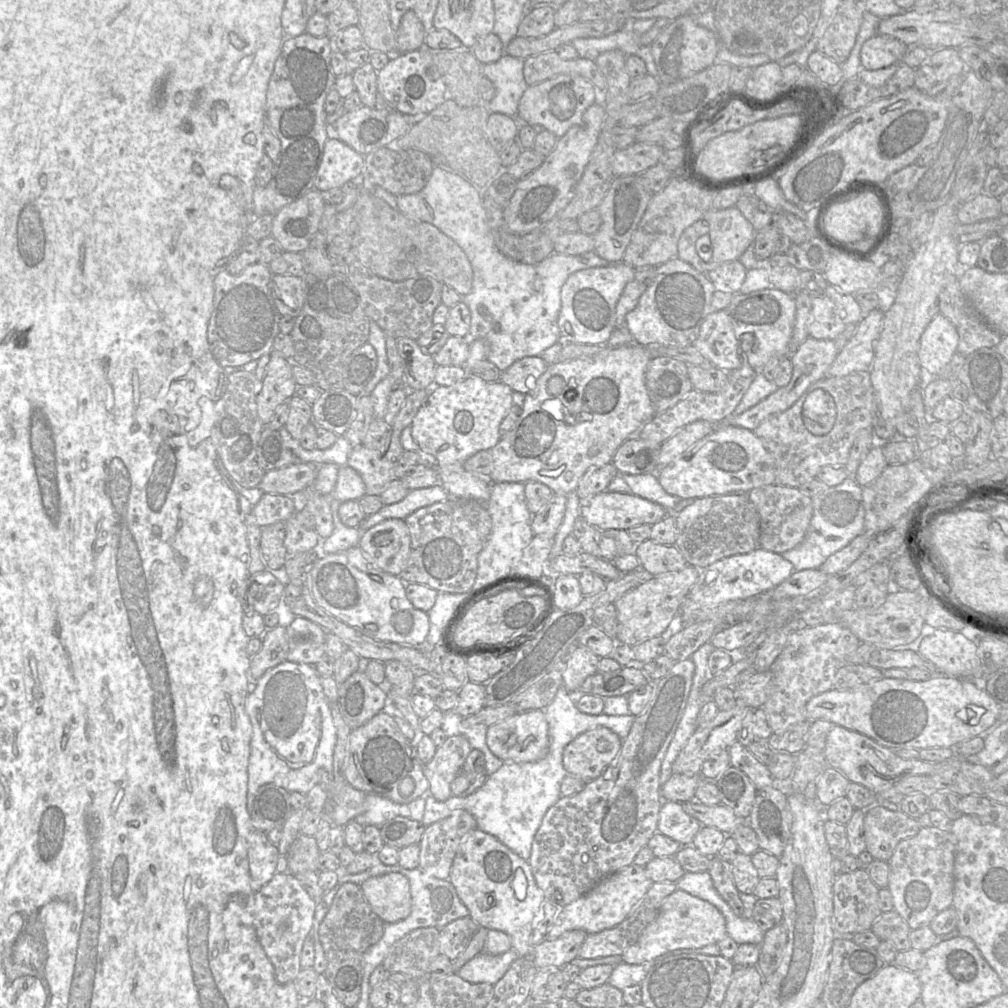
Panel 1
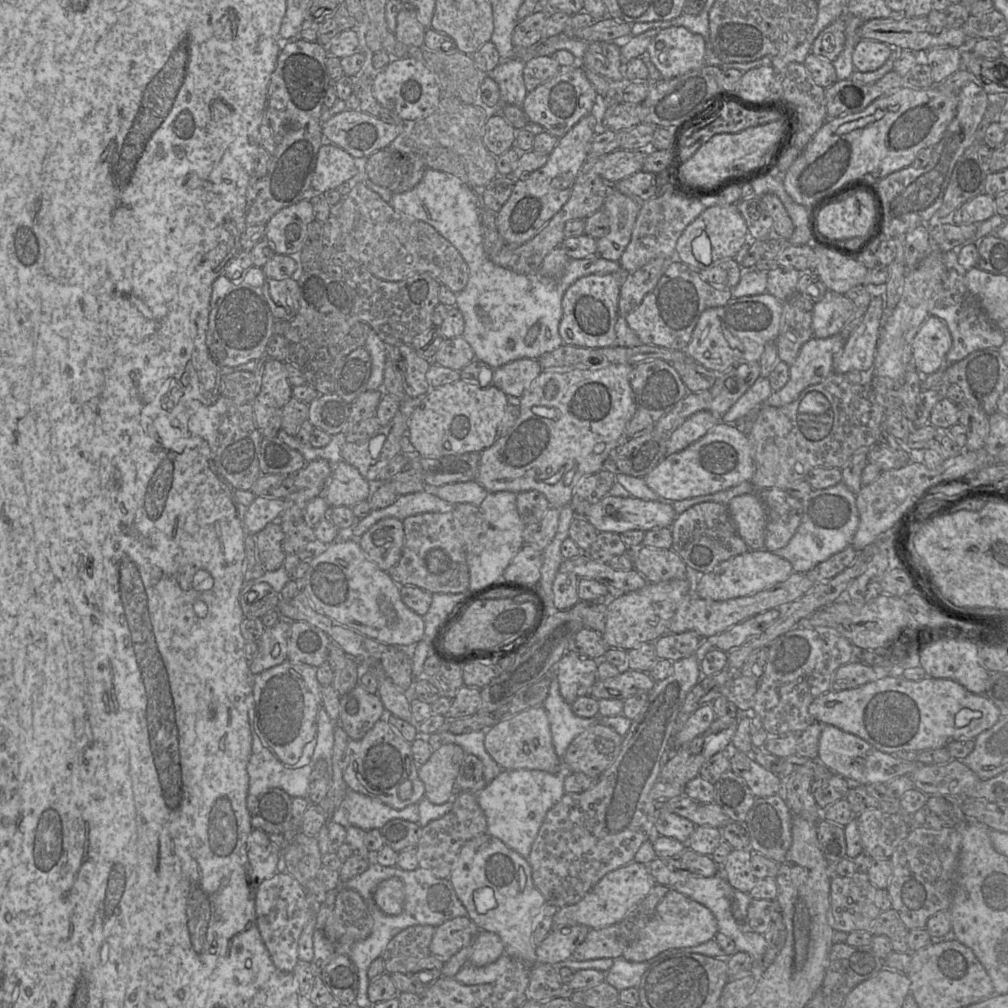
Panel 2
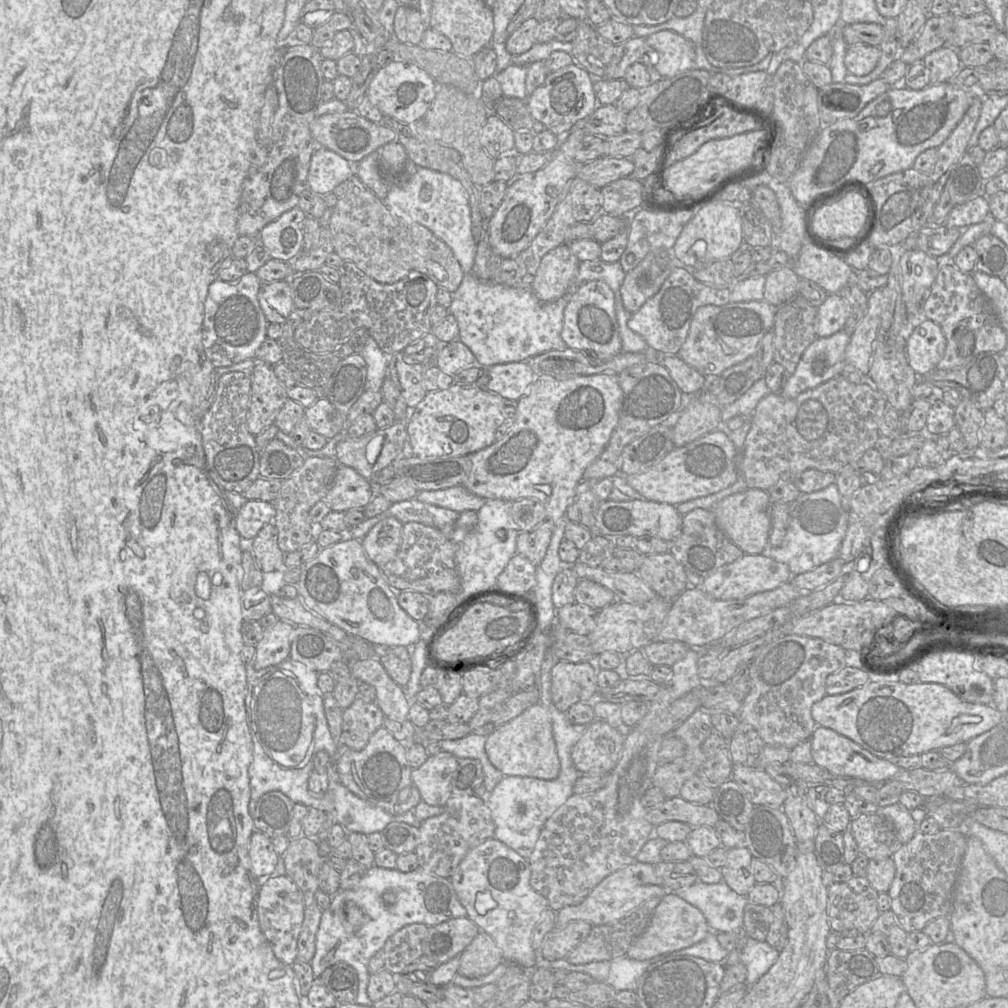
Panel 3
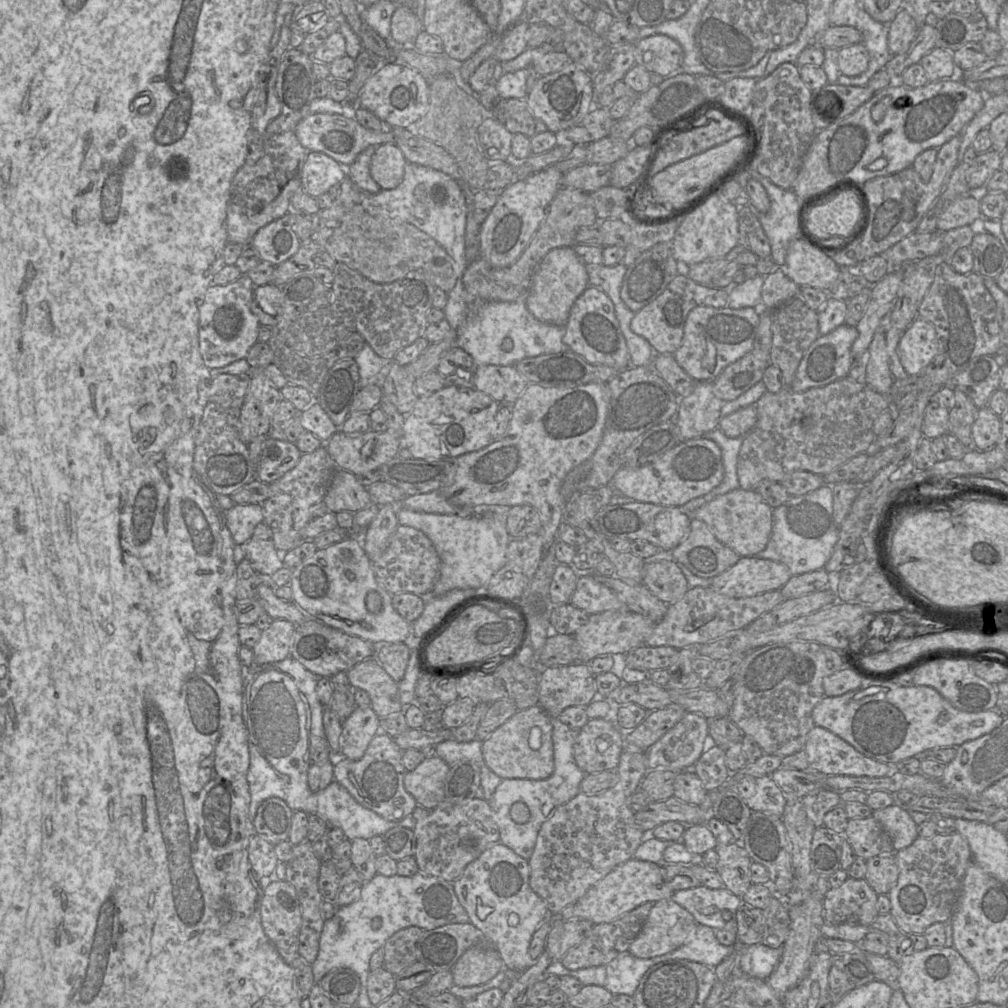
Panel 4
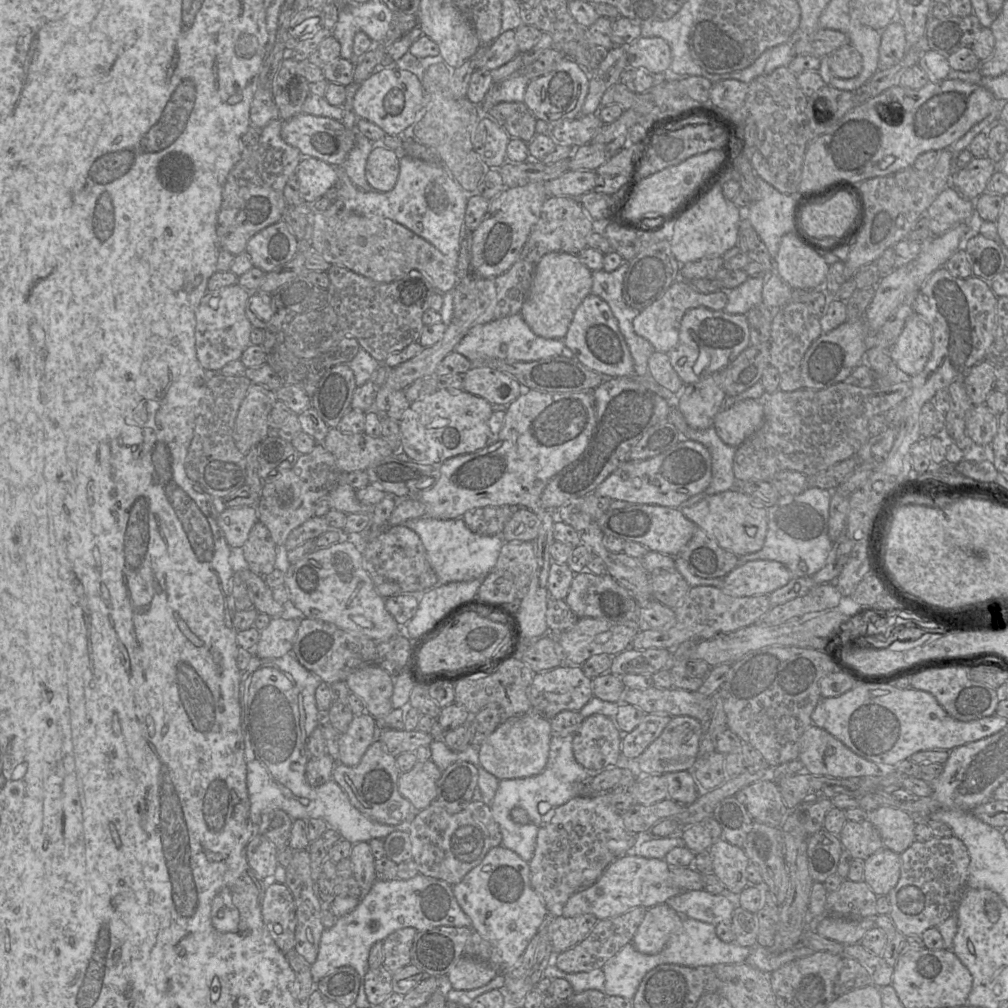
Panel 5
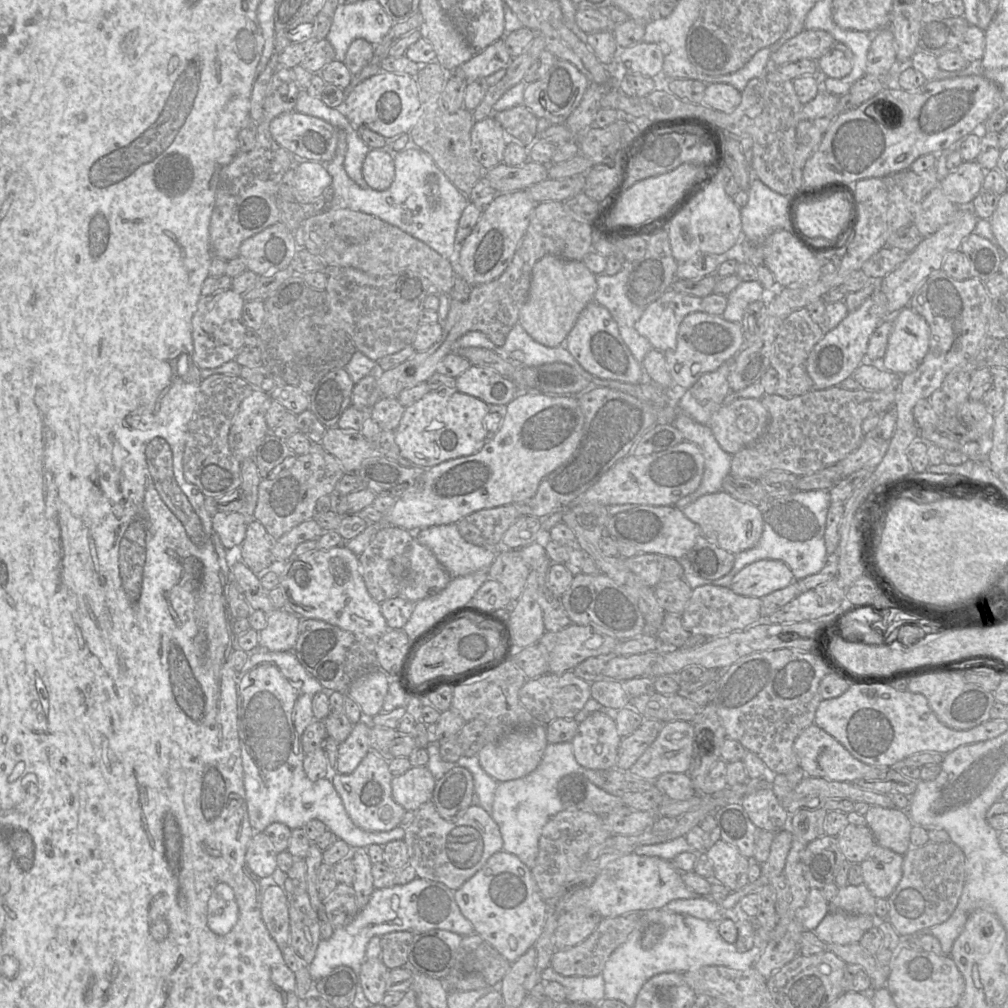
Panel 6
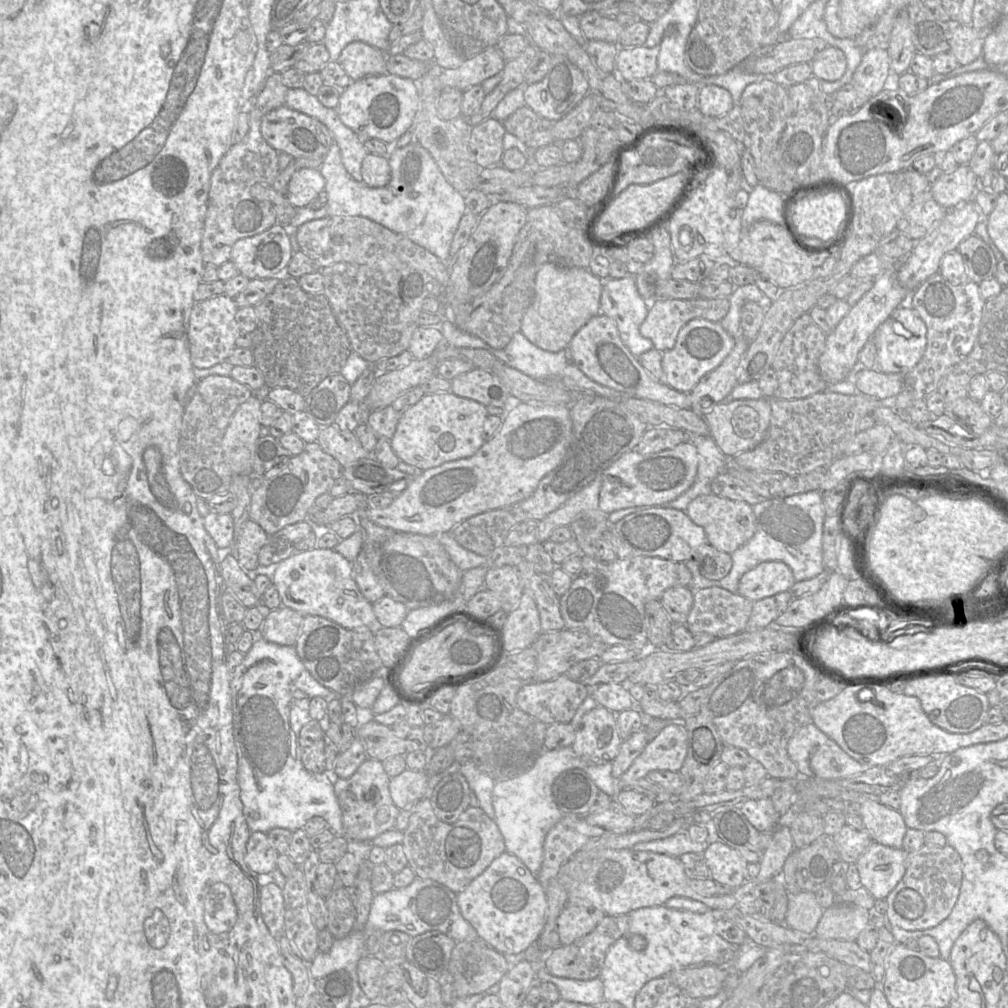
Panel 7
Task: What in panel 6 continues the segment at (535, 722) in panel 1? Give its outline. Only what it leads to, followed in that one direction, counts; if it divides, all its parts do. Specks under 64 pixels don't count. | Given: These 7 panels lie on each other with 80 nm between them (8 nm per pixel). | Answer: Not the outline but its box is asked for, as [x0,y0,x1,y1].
[478,723,548,783]

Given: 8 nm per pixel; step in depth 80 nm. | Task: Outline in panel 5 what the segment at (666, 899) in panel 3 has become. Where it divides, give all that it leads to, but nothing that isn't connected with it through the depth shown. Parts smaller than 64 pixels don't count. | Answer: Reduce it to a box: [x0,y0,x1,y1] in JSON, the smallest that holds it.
[631,903,683,954]

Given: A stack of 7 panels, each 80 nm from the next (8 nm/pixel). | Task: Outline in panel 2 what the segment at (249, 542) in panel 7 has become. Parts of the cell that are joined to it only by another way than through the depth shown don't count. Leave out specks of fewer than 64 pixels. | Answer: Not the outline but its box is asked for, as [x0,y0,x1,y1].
[256,521,286,571]

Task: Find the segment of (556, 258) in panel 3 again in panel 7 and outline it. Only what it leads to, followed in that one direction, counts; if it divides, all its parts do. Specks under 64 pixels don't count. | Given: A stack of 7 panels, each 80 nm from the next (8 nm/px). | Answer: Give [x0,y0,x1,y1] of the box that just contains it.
[520,263,603,352]

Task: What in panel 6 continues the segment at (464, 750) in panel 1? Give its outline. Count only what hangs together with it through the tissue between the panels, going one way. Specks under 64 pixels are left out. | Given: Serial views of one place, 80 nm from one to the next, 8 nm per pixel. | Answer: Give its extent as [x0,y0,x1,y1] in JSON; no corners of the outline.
[393,766,436,811]

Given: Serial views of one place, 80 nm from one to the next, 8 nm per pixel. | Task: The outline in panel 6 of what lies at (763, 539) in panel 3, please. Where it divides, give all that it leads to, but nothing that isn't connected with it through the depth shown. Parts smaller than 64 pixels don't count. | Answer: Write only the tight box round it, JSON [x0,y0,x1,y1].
[682,491,763,554]

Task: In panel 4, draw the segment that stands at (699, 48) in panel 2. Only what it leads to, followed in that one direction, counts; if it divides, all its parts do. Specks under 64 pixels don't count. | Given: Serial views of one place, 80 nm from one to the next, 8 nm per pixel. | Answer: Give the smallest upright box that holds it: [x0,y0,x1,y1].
[636,34,683,78]

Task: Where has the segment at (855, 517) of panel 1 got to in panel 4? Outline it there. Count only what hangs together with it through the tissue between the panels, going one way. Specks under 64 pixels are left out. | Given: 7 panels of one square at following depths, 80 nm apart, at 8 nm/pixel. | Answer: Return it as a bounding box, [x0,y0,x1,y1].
[752,486,839,576]

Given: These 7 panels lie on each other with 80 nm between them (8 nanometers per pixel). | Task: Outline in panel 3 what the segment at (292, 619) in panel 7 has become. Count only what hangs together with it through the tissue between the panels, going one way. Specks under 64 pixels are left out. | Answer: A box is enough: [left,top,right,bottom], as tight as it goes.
[251,620,293,671]

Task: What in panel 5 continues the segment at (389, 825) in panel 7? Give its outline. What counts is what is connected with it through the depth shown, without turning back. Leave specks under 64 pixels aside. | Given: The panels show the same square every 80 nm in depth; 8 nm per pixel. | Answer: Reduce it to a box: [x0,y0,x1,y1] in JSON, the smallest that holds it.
[332,739,415,825]

